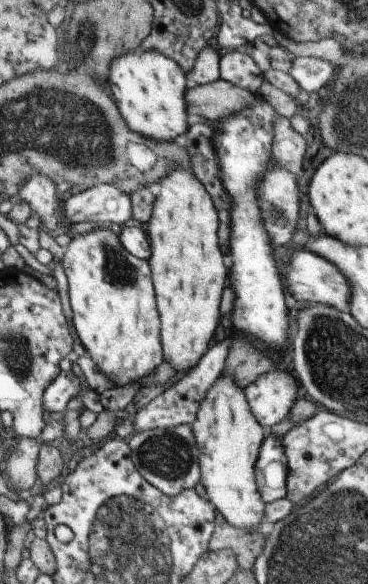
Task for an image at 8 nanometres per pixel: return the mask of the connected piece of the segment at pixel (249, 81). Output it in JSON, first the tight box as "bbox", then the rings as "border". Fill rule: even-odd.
{"bbox":[220,50,263,93],"border":[[[236,50],[220,57],[220,80],[254,93],[260,86],[263,76],[250,56],[242,50]]]}

